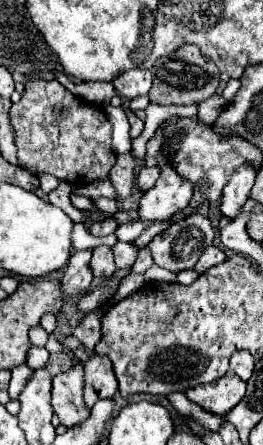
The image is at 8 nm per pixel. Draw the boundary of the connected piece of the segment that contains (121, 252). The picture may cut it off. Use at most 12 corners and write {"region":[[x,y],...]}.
{"region":[[134,243],[112,247],[116,269],[130,269],[138,257]]}

